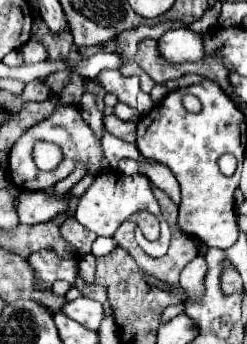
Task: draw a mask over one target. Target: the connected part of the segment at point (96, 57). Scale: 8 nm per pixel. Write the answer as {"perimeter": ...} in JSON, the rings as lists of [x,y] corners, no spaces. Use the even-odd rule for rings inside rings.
{"perimeter":[[[98,51],[98,53],[94,53],[92,57],[88,57],[84,61],[78,61],[78,63],[68,61],[68,67],[78,69],[88,79],[94,79],[94,77],[98,77],[98,73],[102,73],[106,69],[118,69],[120,63],[124,63],[122,55],[108,53],[108,51]]]}

